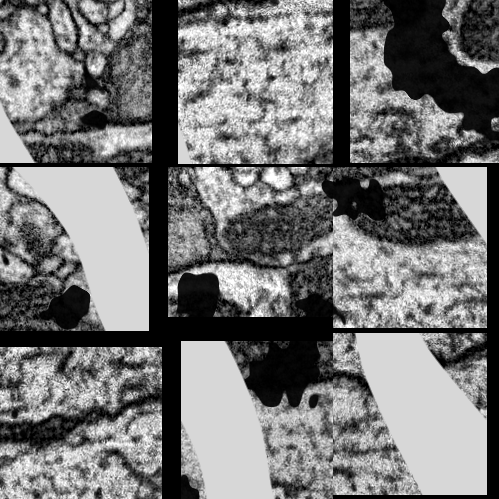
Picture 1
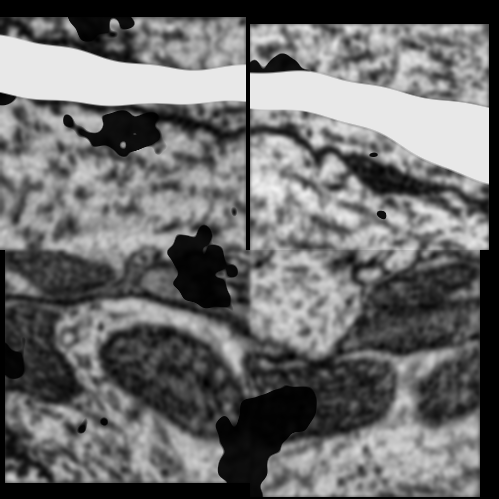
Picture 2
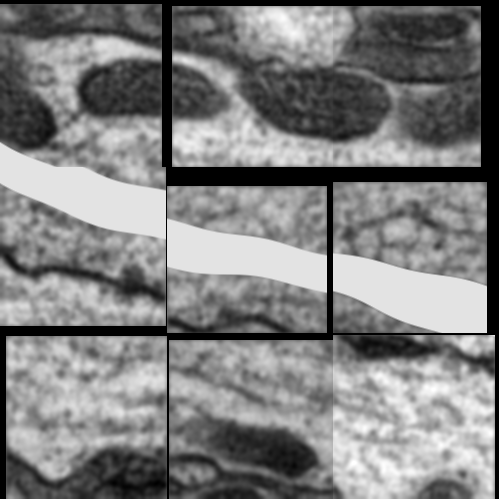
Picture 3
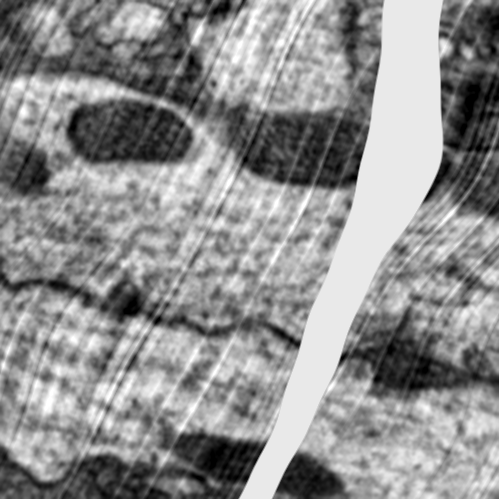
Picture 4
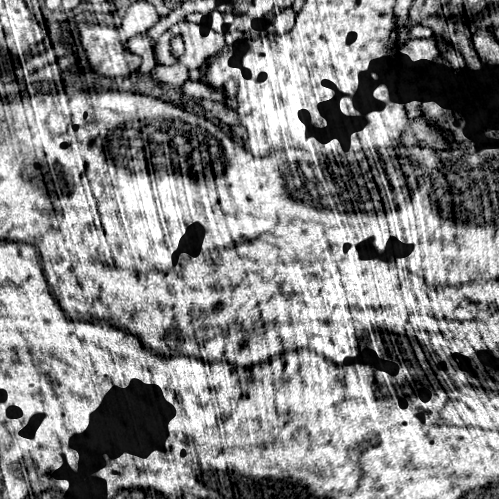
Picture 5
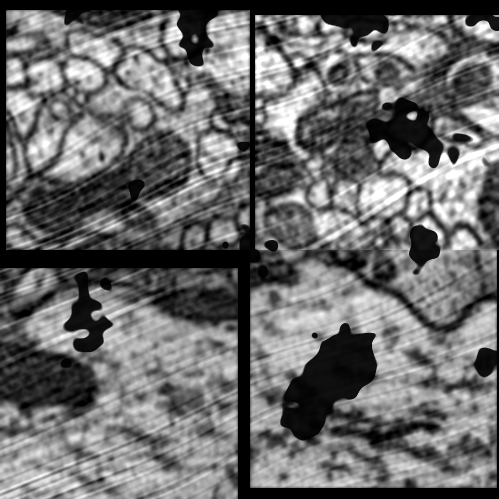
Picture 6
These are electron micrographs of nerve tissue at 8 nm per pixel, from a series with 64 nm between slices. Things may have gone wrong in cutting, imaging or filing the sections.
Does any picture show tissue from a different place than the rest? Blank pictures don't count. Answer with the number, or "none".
6

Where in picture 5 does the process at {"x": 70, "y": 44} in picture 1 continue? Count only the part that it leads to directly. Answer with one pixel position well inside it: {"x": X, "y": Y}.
{"x": 286, "y": 20}

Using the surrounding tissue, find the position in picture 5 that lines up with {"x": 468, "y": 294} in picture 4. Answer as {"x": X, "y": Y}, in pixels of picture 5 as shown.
{"x": 460, "y": 312}

